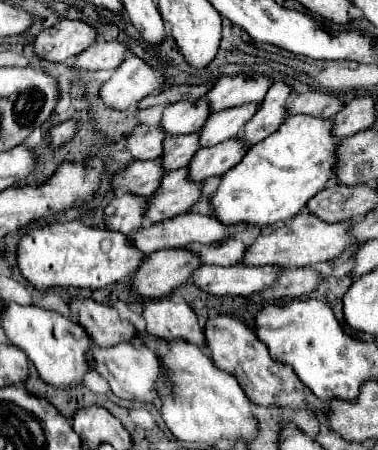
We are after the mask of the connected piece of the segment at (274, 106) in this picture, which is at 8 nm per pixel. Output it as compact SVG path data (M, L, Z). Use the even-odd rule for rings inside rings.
M275 82L269 88L263 102L257 106L257 112L253 114L251 120L245 122L241 130L241 142L245 146L257 144L259 140L267 138L281 126L285 118L285 102L289 96L291 96L291 88L283 82Z

